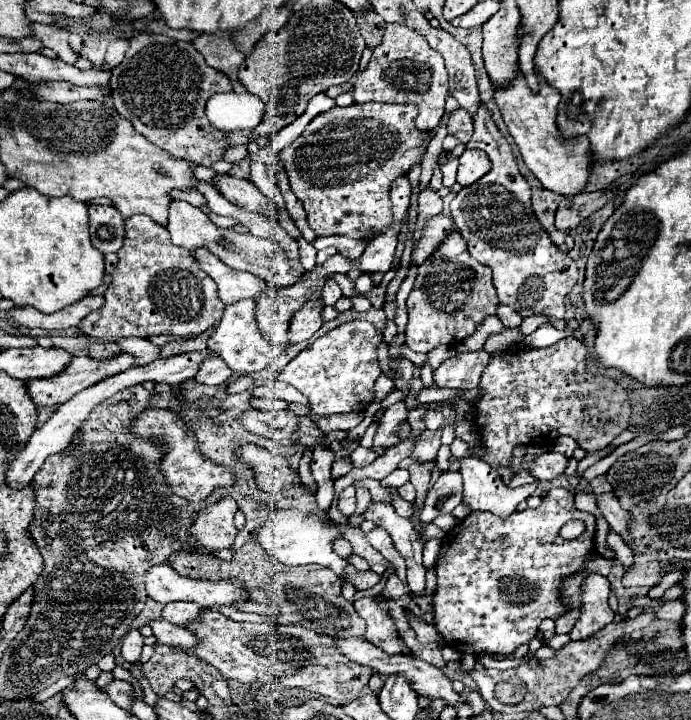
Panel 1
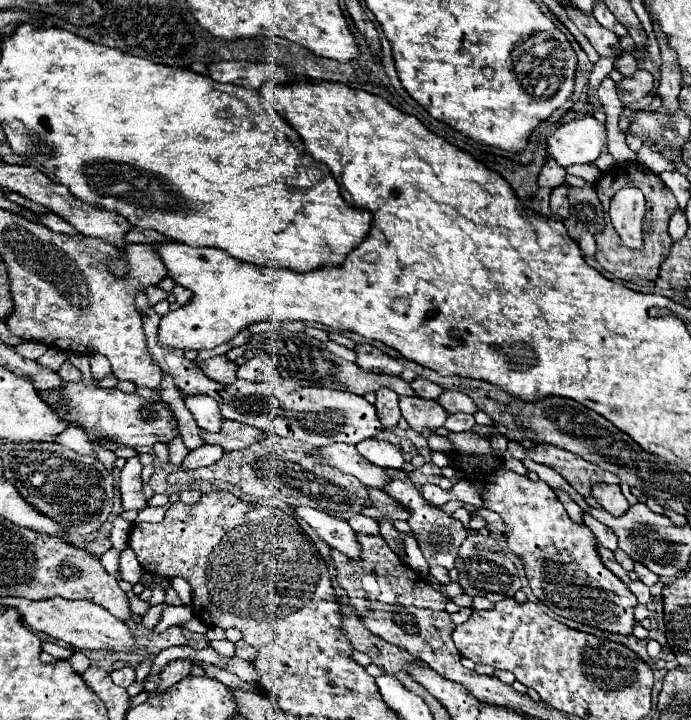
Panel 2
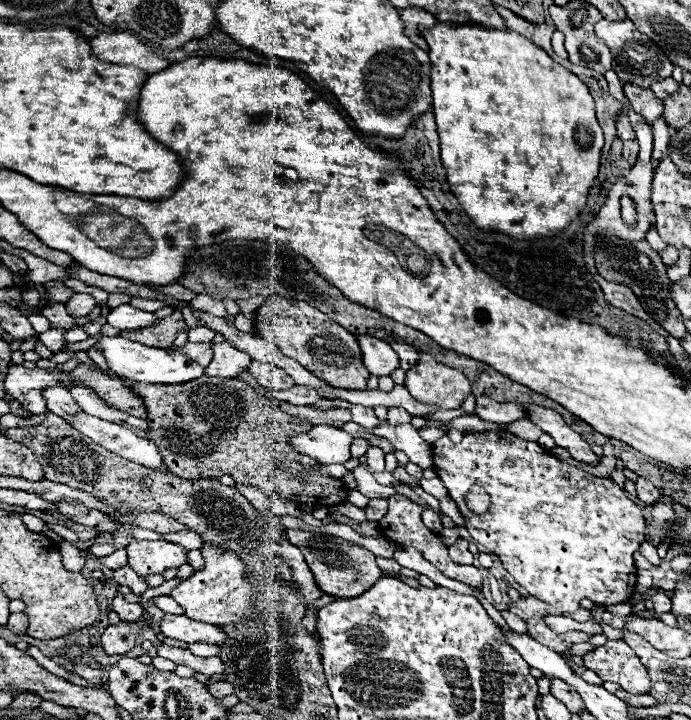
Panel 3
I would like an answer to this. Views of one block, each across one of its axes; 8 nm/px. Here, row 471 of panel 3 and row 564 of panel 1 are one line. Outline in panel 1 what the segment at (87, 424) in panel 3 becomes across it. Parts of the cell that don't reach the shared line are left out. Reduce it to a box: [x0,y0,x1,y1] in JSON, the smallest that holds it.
[144,564,248,608]

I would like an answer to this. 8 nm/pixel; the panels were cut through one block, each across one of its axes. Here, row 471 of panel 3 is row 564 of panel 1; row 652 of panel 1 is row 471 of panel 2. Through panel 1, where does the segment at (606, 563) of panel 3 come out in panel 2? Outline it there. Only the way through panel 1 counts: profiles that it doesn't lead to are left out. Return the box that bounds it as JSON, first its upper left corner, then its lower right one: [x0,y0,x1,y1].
[446,432,636,636]

